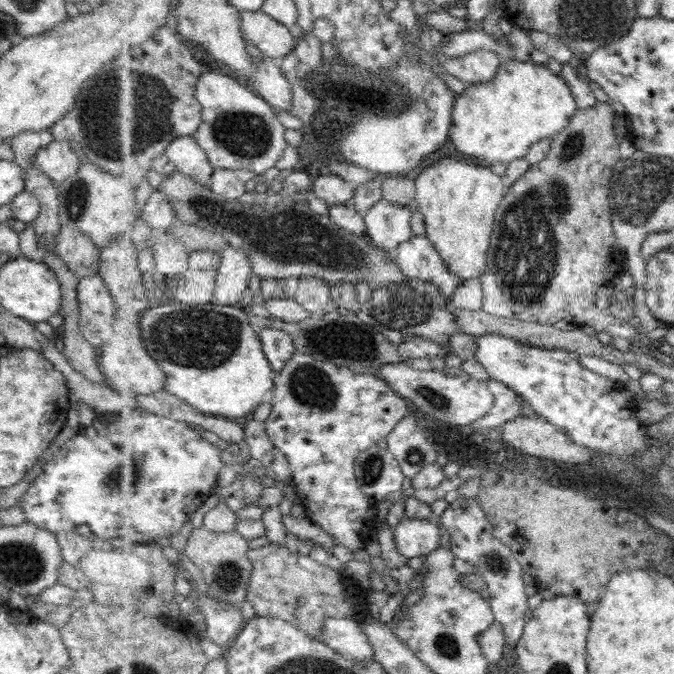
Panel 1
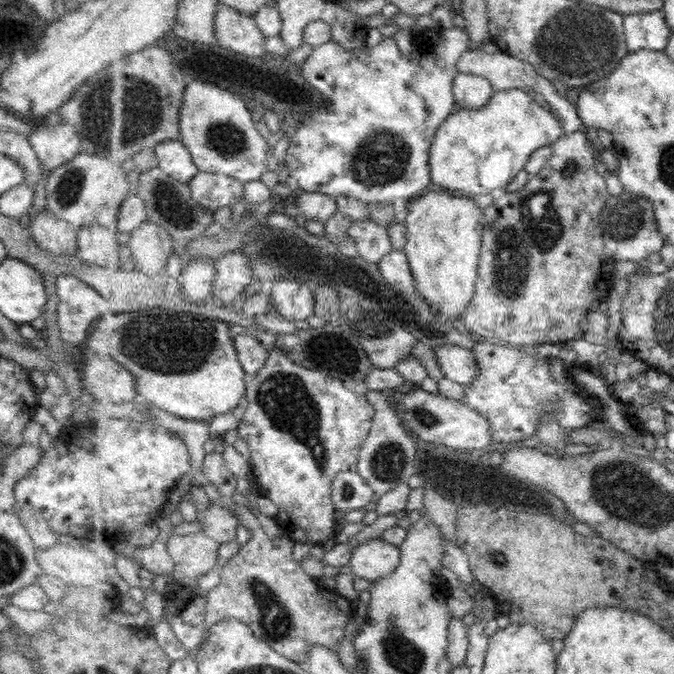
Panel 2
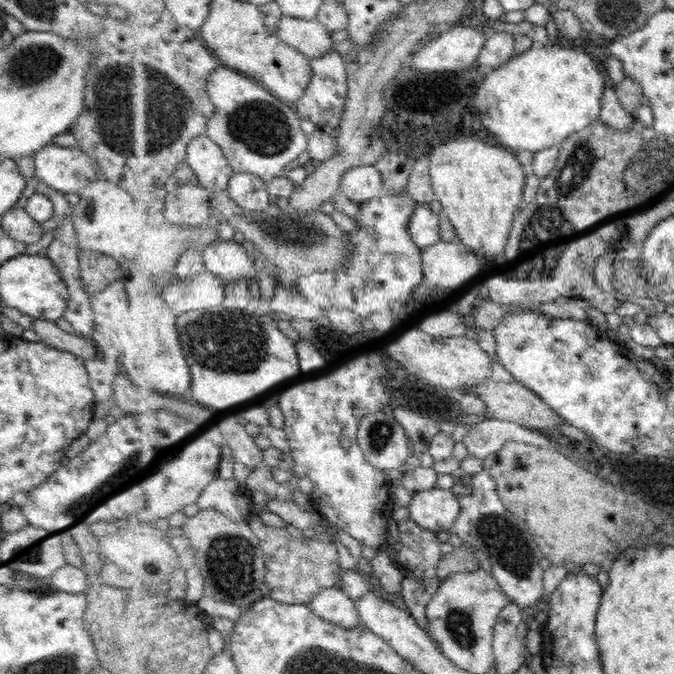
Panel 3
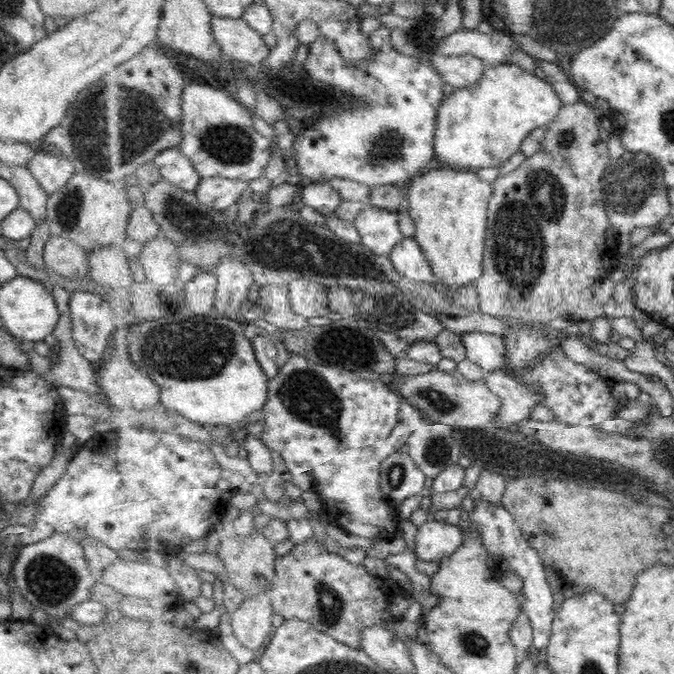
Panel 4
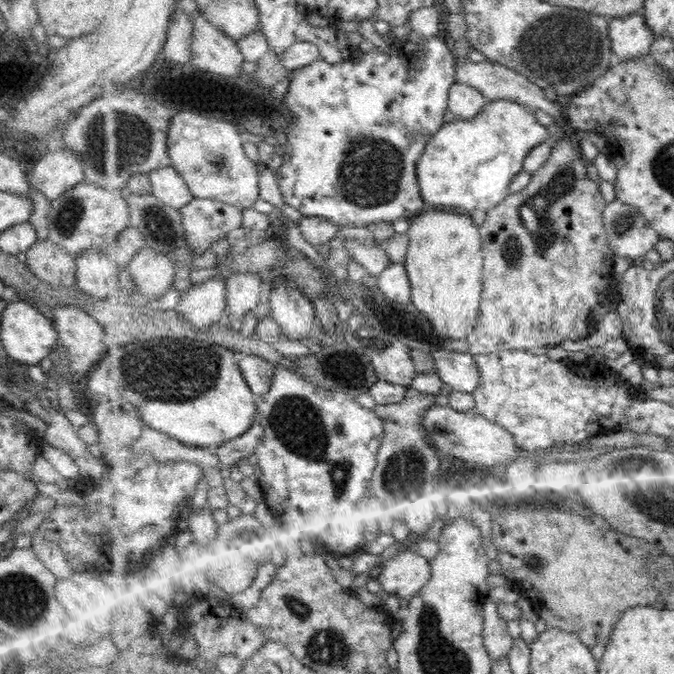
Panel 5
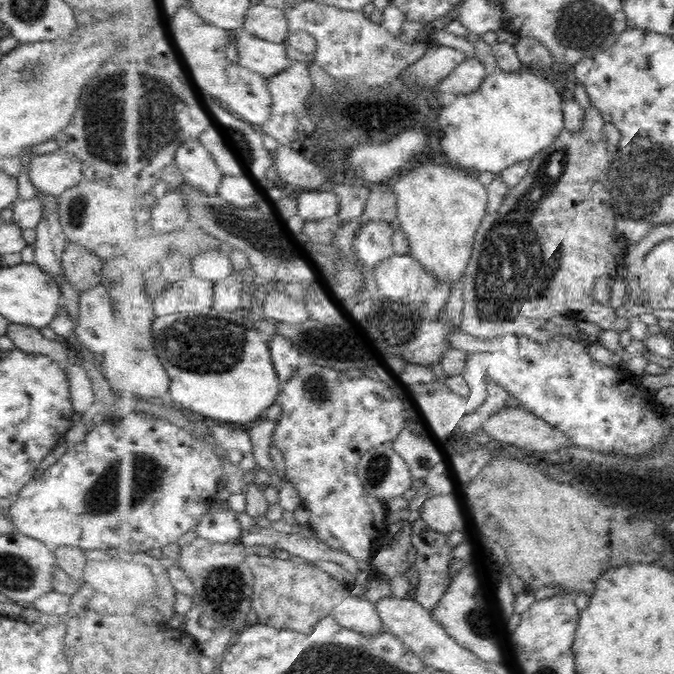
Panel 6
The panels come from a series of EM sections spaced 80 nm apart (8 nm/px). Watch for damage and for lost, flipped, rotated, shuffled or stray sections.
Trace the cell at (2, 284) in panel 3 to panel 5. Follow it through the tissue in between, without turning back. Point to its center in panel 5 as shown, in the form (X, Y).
(27, 336)

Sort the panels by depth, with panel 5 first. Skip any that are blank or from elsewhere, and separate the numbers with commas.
5, 2, 4, 1, 6, 3

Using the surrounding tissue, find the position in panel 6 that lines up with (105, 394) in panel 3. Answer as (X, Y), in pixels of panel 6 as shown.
(89, 399)

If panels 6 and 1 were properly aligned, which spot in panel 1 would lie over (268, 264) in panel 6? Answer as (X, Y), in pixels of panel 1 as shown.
(263, 261)

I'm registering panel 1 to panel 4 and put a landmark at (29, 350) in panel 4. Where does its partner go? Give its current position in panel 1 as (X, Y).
(33, 331)

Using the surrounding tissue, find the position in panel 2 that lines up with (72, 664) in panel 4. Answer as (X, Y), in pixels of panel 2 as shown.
(7, 648)

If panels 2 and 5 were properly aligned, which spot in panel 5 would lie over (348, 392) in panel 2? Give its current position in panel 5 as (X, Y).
(359, 410)

